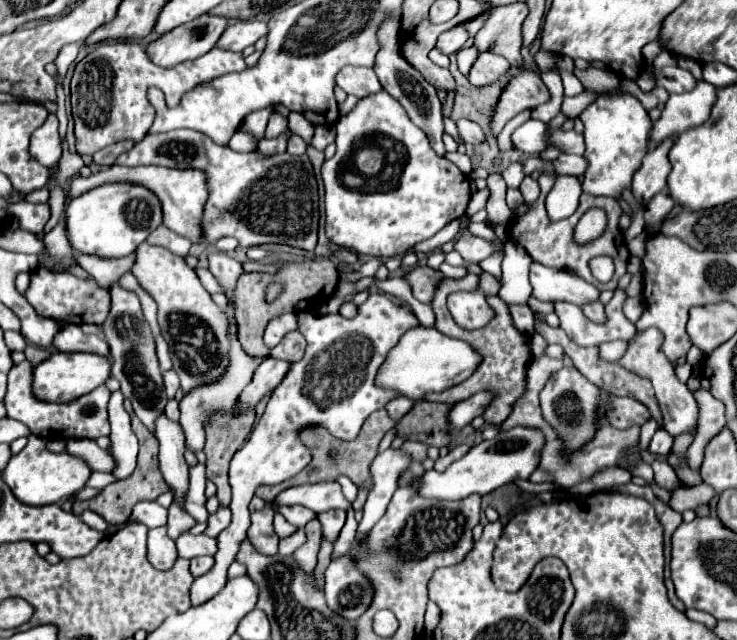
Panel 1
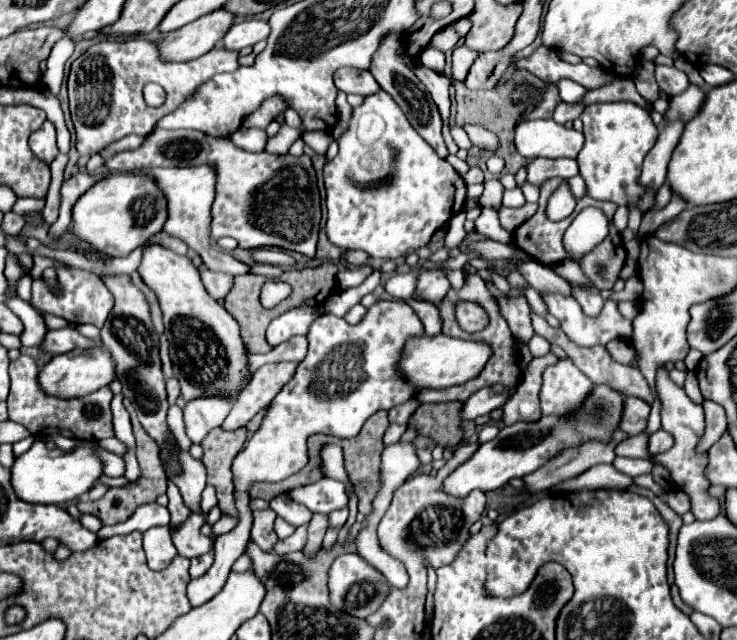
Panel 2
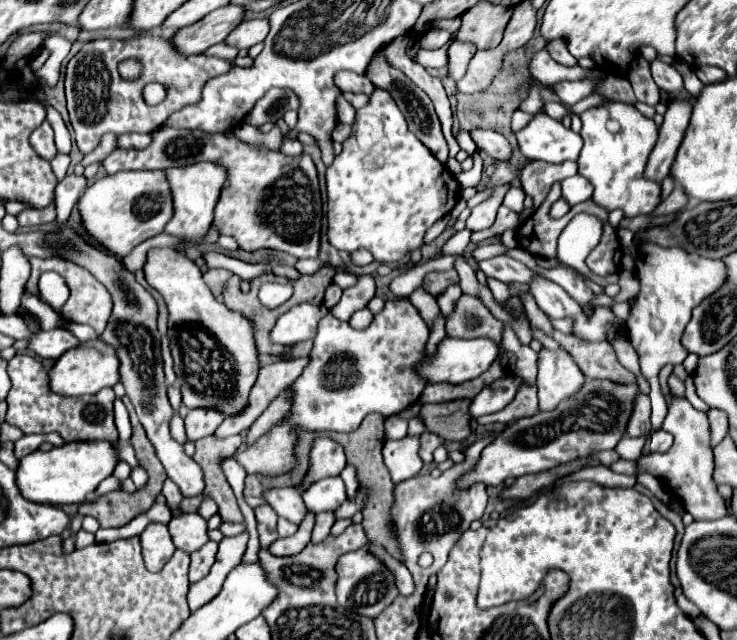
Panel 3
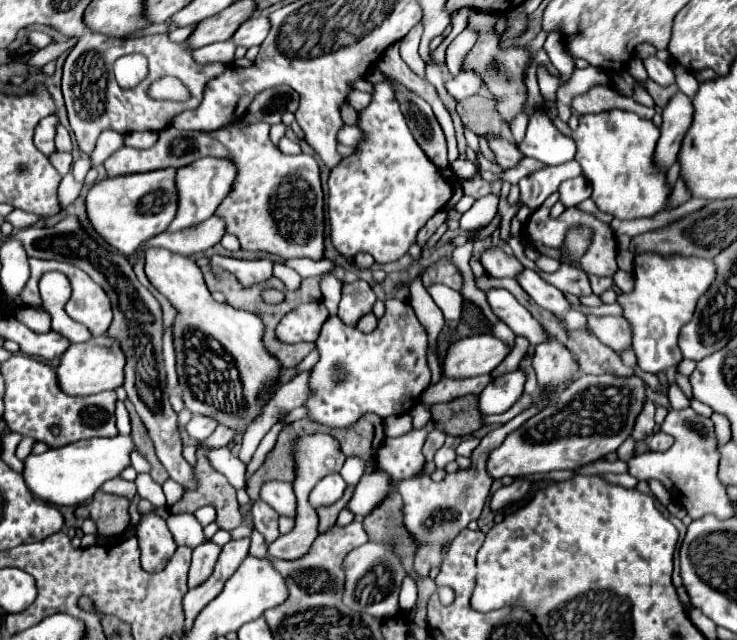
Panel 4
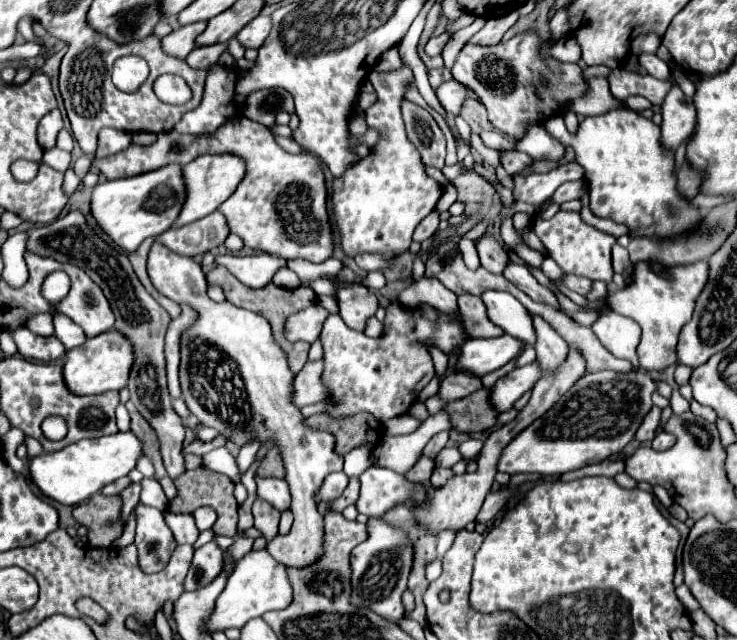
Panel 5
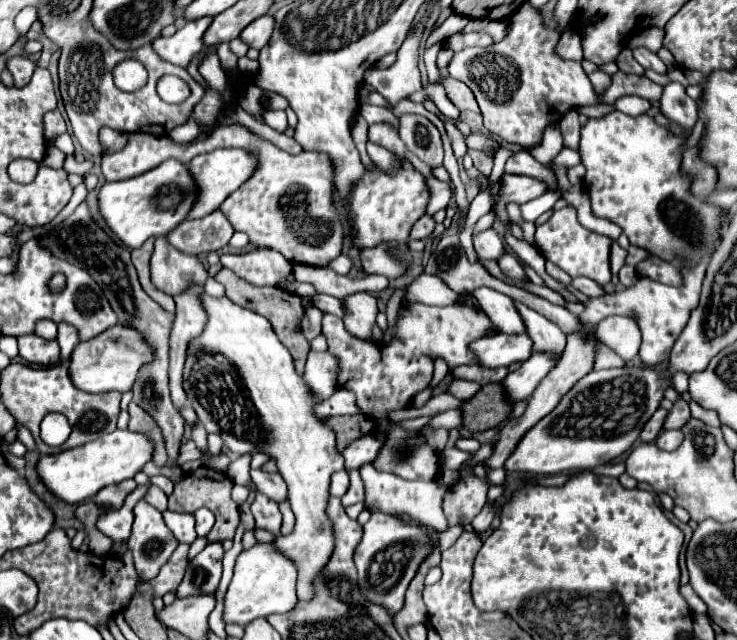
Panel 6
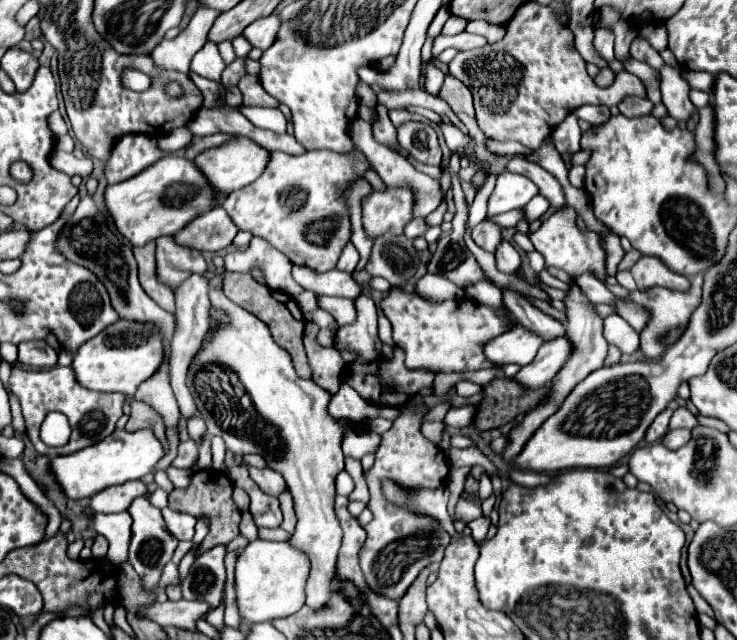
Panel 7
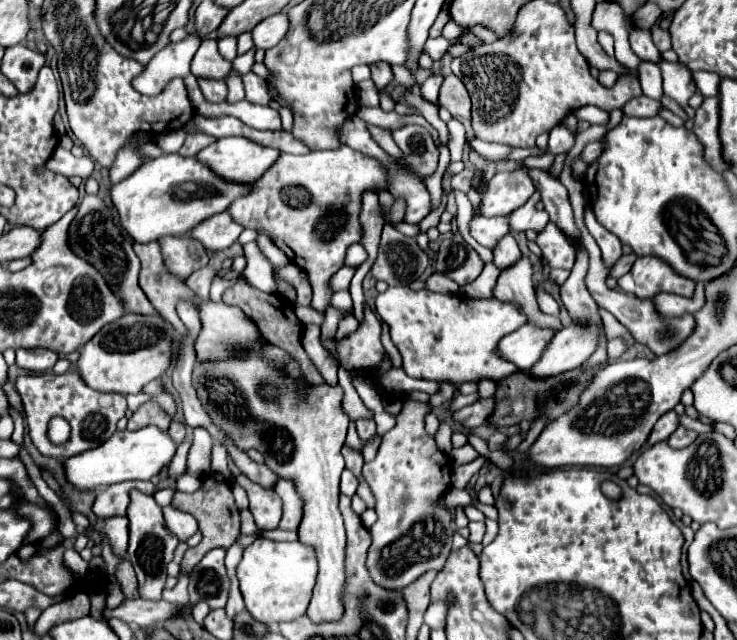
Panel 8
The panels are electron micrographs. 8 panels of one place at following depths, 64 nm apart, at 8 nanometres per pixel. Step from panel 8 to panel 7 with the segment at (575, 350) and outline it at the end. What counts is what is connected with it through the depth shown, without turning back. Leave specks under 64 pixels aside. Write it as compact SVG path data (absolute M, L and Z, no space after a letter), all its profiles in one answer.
M566 336L546 342L538 350L536 358L530 364L520 368L520 372L514 376L514 380L518 384L522 384L524 388L536 390L536 388L544 386L562 368L562 364L568 360L570 352L572 352L572 348L570 348L570 342L566 340Z

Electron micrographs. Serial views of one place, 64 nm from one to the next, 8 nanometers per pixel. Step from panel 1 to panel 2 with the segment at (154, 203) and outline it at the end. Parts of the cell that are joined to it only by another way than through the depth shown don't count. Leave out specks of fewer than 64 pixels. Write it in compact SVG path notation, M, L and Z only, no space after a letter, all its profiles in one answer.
M116 174L96 182L72 208L72 232L94 252L104 256L128 256L150 236L162 230L166 220L166 200L152 178L142 174Z

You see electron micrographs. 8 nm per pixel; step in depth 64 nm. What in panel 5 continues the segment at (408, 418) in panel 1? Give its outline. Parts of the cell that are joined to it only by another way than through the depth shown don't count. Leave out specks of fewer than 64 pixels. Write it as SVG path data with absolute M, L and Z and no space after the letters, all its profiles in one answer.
M482 388L466 398L448 402L444 412L450 416L452 428L456 432L482 432L494 426L496 412L488 404L488 390Z

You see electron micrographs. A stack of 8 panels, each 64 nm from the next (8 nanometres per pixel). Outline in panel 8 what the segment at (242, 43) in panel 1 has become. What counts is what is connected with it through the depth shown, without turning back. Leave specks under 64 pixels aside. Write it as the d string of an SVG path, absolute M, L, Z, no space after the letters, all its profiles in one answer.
M278 12L278 14L268 16L262 22L258 22L256 28L252 28L250 34L252 34L252 40L254 40L256 48L268 50L284 38L286 30L288 30L288 18L286 18L284 12Z

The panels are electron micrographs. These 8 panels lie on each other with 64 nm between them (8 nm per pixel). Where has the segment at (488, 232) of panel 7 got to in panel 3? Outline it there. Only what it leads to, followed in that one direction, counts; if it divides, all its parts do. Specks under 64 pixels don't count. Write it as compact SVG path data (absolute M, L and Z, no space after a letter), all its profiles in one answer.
M504 254L478 262L478 268L486 276L492 276L492 278L506 282L506 284L510 284L510 282L532 282L534 278L540 276L536 270L532 270L526 264L522 264L510 256L504 256Z

